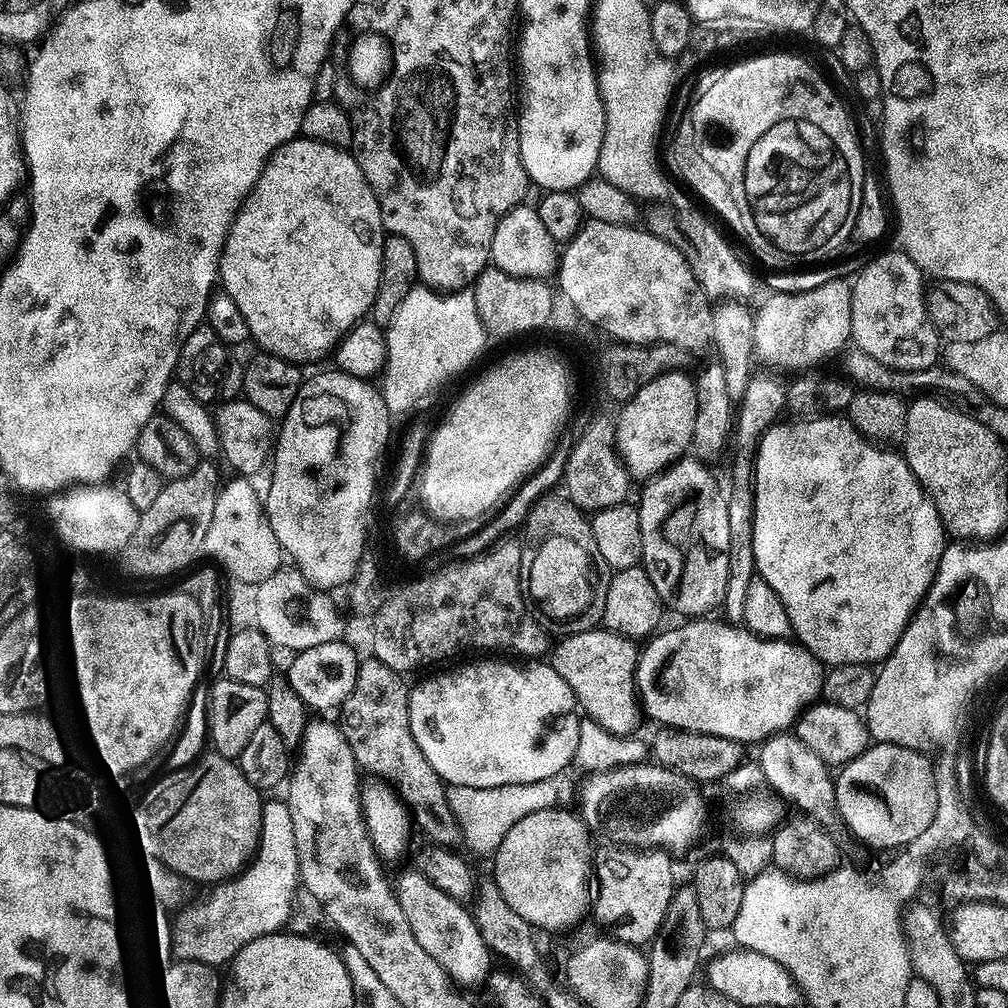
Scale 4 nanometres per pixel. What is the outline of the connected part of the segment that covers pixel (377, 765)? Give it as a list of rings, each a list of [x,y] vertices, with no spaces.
[[[375,659],[361,661],[354,690],[341,705],[344,737],[352,748],[357,765],[365,773],[376,772],[382,775],[380,777],[395,786],[401,800],[414,808],[416,806],[429,812],[436,819],[436,824],[444,835],[445,845],[459,845],[462,837],[458,822],[450,810],[448,788],[434,766],[426,762],[426,754],[422,754],[418,742],[414,742],[410,728],[409,683],[405,683],[405,677],[390,667],[387,661]]]

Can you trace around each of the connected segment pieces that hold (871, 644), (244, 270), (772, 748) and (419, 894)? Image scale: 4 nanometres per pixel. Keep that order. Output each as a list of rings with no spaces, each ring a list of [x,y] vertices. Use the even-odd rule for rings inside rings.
[[[820,414],[815,418],[800,418],[797,424],[777,422],[771,424],[766,434],[760,439],[760,444],[754,450],[754,562],[756,576],[765,580],[782,598],[782,606],[786,606],[786,614],[790,618],[795,639],[807,648],[821,665],[835,666],[837,664],[867,664],[876,666],[892,653],[900,635],[912,613],[920,607],[932,579],[936,567],[946,547],[946,533],[944,523],[940,521],[938,510],[934,502],[924,491],[924,487],[914,478],[910,466],[904,461],[903,455],[891,447],[880,447],[864,436],[844,414]]]
[[[297,138],[286,142],[272,153],[272,157],[268,159],[258,178],[258,182],[244,199],[244,205],[236,212],[224,248],[220,252],[218,280],[222,285],[222,290],[226,294],[230,294],[230,298],[234,298],[238,310],[242,310],[242,318],[246,318],[246,326],[250,326],[251,339],[257,340],[263,351],[270,353],[271,356],[281,356],[293,362],[320,360],[327,352],[329,355],[335,349],[341,338],[348,335],[351,328],[355,328],[371,313],[372,303],[378,294],[378,282],[382,274],[382,250],[384,249],[385,235],[378,198],[374,198],[374,190],[370,190],[370,186],[366,182],[366,174],[362,174],[362,170],[351,151],[326,146],[322,142]]]
[[[788,732],[767,737],[760,745],[758,770],[775,795],[780,794],[792,802],[801,813],[811,817],[823,827],[837,824],[836,785],[824,760],[818,758],[805,744]],[[761,747],[761,748],[760,748]],[[778,793],[778,794],[777,794]]]
[[[417,869],[404,871],[398,880],[395,880],[394,891],[414,938],[421,943],[426,954],[430,954],[447,970],[455,983],[463,987],[476,986],[489,979],[492,972],[491,949],[482,938],[473,913],[470,910],[468,912],[461,901],[450,898],[445,891],[434,886],[423,871]]]

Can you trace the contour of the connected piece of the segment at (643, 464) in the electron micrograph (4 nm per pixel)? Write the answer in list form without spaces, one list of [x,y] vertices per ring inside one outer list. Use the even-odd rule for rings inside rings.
[[[684,370],[663,372],[646,382],[615,417],[616,450],[633,477],[651,478],[691,449],[696,413],[696,382]]]

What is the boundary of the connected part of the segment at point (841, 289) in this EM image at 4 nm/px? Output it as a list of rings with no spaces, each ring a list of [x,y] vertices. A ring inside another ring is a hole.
[[[837,278],[804,293],[772,294],[769,297],[760,309],[755,309],[752,318],[757,361],[765,360],[782,368],[812,368],[836,351],[839,353],[851,341],[852,286],[847,279]]]

